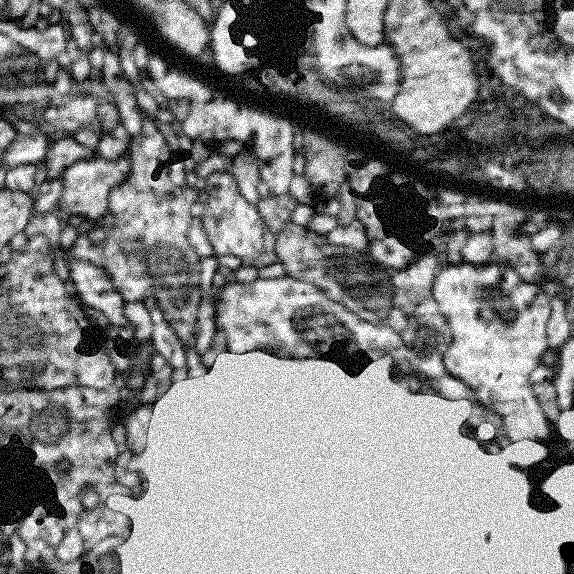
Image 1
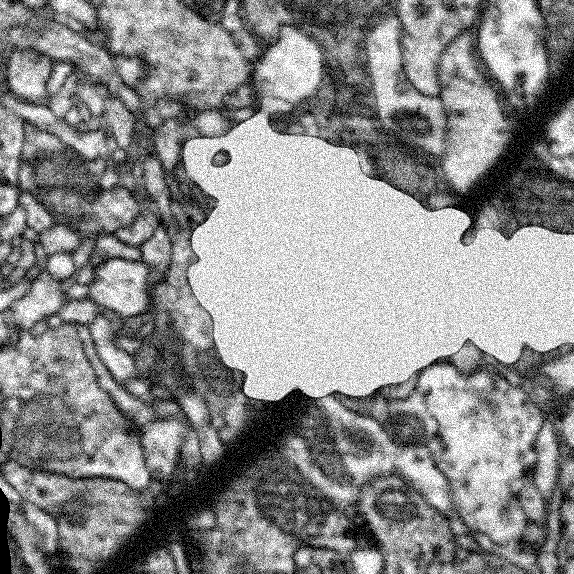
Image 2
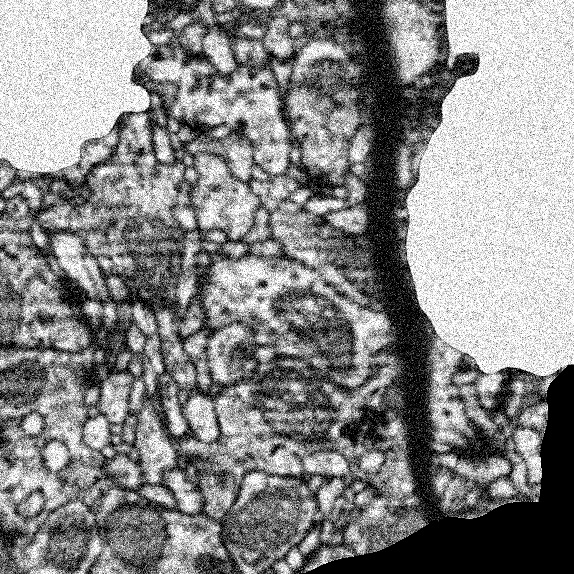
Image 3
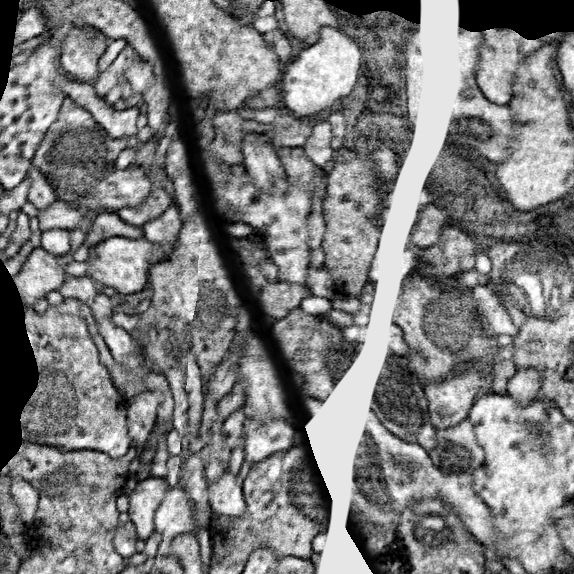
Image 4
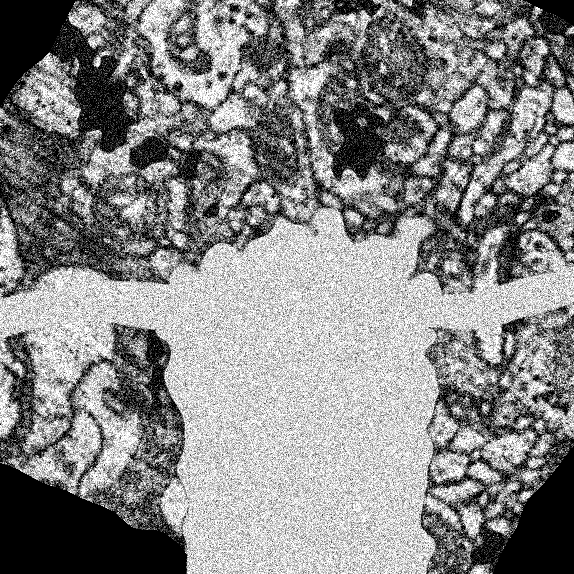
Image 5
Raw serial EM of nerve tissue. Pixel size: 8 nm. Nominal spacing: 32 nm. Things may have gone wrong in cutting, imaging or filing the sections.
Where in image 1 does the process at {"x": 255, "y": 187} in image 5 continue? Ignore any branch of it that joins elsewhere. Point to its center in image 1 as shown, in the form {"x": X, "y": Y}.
{"x": 354, "y": 237}

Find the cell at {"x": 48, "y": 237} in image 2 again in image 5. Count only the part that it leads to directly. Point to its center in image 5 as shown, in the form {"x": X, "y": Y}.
{"x": 468, "y": 489}

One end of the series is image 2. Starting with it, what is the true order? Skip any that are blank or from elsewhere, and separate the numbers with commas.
2, 4, 1, 3, 5

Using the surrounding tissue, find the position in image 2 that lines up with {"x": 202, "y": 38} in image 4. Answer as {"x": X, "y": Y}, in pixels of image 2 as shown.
{"x": 174, "y": 39}

